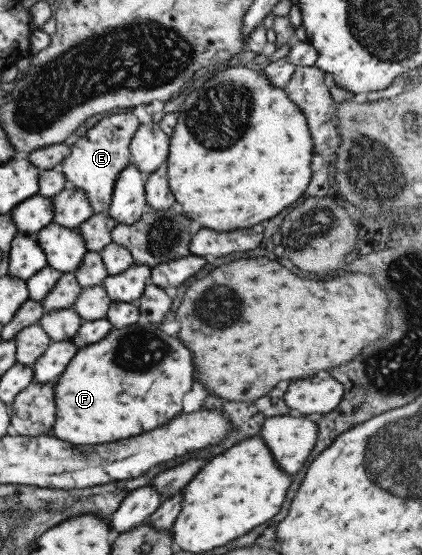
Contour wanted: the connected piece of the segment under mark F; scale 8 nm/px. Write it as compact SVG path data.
M140 320L121 329L112 328L101 341L79 348L65 366L57 381L55 391L55 418L51 424L53 437L73 445L97 445L127 439L143 431L151 431L181 411L181 397L193 383L193 367L189 351L173 337L158 328L159 323Z

